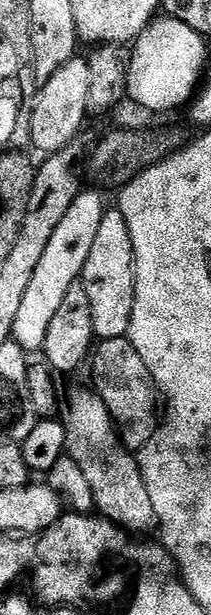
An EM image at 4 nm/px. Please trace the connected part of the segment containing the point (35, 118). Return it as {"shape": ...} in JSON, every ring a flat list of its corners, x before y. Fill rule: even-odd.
{"shape":[[76,56,64,68,60,68,52,77,37,87,34,107,30,110,30,142,43,155,60,152,79,137,82,125,88,121,89,73,85,57]]}

